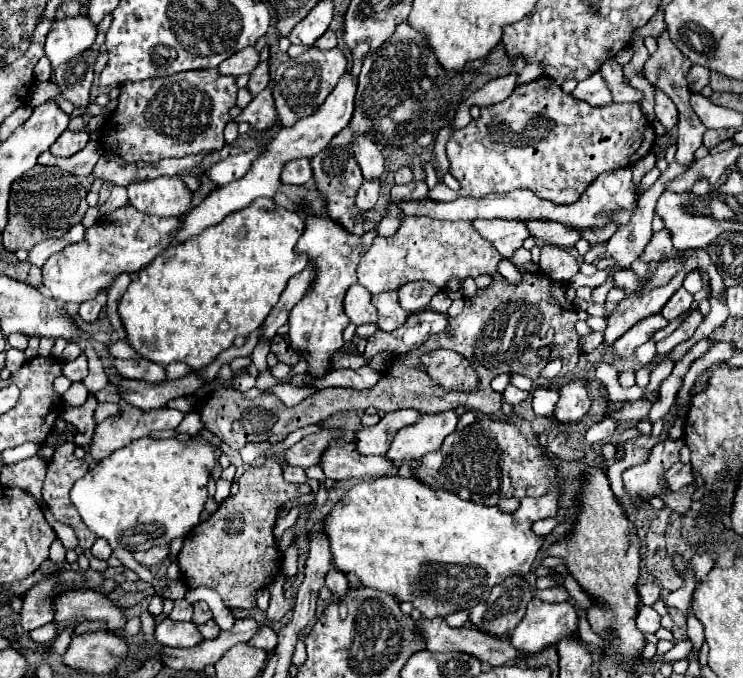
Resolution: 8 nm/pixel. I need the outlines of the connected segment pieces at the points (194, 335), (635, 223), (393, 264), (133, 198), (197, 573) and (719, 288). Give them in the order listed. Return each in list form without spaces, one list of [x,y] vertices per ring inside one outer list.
[[[256,199],[246,209],[224,217],[222,223],[208,227],[194,239],[166,249],[138,273],[120,299],[118,315],[126,331],[128,345],[142,359],[164,367],[172,361],[186,363],[192,369],[210,365],[218,353],[234,343],[238,335],[250,335],[260,327],[276,305],[288,279],[308,265],[306,255],[296,255],[296,241],[302,231],[304,219],[296,211],[276,205],[272,199]]]
[[[676,161],[668,165],[666,171],[662,171],[660,179],[646,191],[640,195],[638,199],[638,209],[634,213],[634,217],[630,219],[630,223],[622,229],[618,229],[608,241],[606,241],[606,251],[610,251],[612,259],[616,261],[616,267],[628,269],[630,263],[642,253],[642,249],[646,247],[646,243],[652,237],[652,215],[654,215],[654,207],[658,197],[664,193],[664,187],[670,179],[682,175],[688,167],[678,165]]]
[[[406,215],[392,237],[376,237],[358,265],[358,283],[370,293],[396,291],[410,281],[428,281],[440,291],[446,289],[450,279],[466,281],[480,275],[498,271],[502,255],[484,241],[468,221],[440,221],[424,219],[424,215]]]
[[[180,177],[142,181],[128,197],[138,211],[156,217],[182,217],[192,207],[192,191]]]
[[[268,457],[260,467],[248,467],[238,479],[238,493],[220,503],[220,507],[184,539],[178,565],[186,585],[214,589],[228,607],[254,607],[254,593],[272,583],[280,567],[280,553],[272,533],[276,513],[290,497],[308,491],[308,485],[286,483],[282,479],[282,467],[274,457]]]
[[[696,249],[696,251],[686,251],[686,255],[684,255],[682,259],[674,255],[674,257],[670,257],[670,259],[660,261],[660,263],[654,267],[654,271],[652,271],[652,275],[650,275],[650,281],[648,281],[648,287],[646,287],[644,291],[638,291],[636,295],[628,295],[628,297],[626,297],[624,301],[620,301],[618,307],[608,315],[608,325],[606,325],[606,329],[604,329],[604,345],[610,347],[616,339],[620,339],[620,335],[624,335],[624,331],[628,331],[630,327],[634,327],[640,319],[646,319],[648,315],[660,313],[660,309],[666,305],[666,301],[672,297],[672,293],[682,287],[684,277],[686,277],[690,271],[694,271],[694,269],[704,269],[704,271],[710,275],[711,296],[721,301],[726,300],[726,285],[724,285],[724,281],[720,279],[720,273],[718,273],[716,265],[708,259],[708,253],[706,253],[706,251],[698,251],[698,249]]]

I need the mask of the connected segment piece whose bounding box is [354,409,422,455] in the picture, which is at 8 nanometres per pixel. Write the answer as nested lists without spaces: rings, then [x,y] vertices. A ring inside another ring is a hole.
[[[394,411],[394,413],[386,413],[374,427],[360,427],[354,433],[356,439],[356,451],[360,451],[360,455],[386,455],[394,435],[402,429],[408,427],[410,423],[420,421],[422,413],[420,411]]]

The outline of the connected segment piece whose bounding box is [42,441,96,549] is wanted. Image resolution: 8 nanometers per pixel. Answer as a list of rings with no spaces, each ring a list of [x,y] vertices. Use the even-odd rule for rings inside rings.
[[[70,441],[58,445],[58,449],[54,451],[52,461],[48,463],[48,471],[46,471],[46,479],[44,479],[44,487],[42,487],[42,497],[44,497],[46,507],[48,507],[50,513],[54,515],[54,519],[60,521],[60,523],[64,523],[64,525],[68,525],[68,527],[72,527],[74,533],[76,533],[76,537],[78,537],[78,545],[80,545],[82,549],[90,549],[92,543],[94,543],[94,539],[96,539],[96,535],[92,535],[92,531],[88,531],[88,527],[82,523],[82,519],[80,519],[80,515],[78,515],[78,509],[72,505],[72,501],[70,501],[70,497],[68,497],[68,493],[70,493],[74,481],[78,481],[80,477],[86,475],[88,463],[86,463],[84,459],[76,459],[74,453],[72,453],[72,445],[68,445],[68,443],[70,443]]]

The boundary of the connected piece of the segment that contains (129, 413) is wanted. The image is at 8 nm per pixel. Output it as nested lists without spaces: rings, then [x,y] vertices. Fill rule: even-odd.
[[[124,403],[122,405],[122,415],[108,417],[102,423],[96,425],[92,443],[88,447],[88,457],[92,461],[102,461],[102,459],[110,457],[116,449],[126,447],[130,441],[146,437],[150,431],[156,431],[156,429],[176,429],[180,425],[182,417],[184,417],[184,413],[180,413],[178,409],[170,409],[170,407],[164,407],[164,409],[158,409],[158,411],[142,411],[142,409],[138,409],[138,407],[130,405],[130,403]]]

